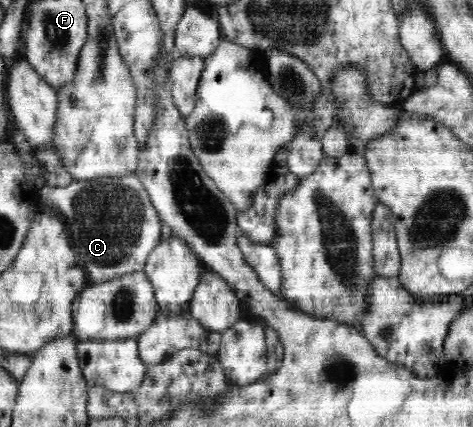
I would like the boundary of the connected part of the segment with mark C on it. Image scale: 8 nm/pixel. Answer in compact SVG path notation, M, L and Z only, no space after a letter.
M136 172L123 176L104 176L94 180L74 180L68 185L54 187L48 205L64 219L68 229L68 241L74 249L76 264L86 273L86 286L113 280L126 273L143 271L150 252L161 241L162 221L150 196Z

